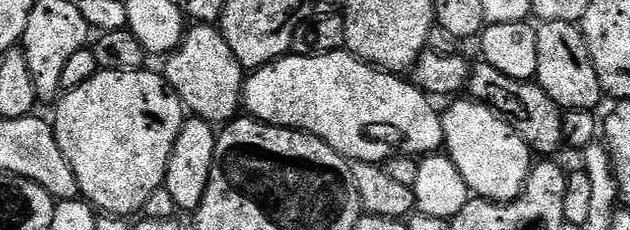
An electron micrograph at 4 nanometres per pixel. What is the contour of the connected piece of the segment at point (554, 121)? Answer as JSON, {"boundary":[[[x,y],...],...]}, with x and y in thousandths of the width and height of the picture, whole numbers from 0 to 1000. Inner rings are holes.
{"boundary":[[[760,257],[749,278],[748,339],[741,352],[740,400],[746,435],[759,439],[762,457],[773,461],[810,530],[817,574],[841,639],[844,670],[881,674],[886,648],[895,643],[895,478],[889,474],[884,448],[878,448],[878,430],[871,430],[871,413],[865,413],[865,396],[848,348],[808,343],[808,326],[795,326],[789,291]]]}

